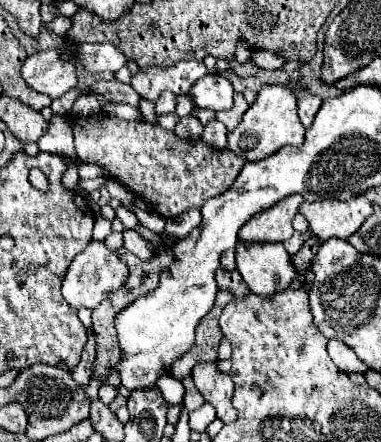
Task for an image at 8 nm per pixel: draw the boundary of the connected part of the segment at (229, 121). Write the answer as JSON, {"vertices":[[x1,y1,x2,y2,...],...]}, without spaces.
{"vertices":[[237,93,235,95,235,105,229,109,229,111,219,111,217,115,215,115,215,119,219,119,229,131,233,131,235,127,237,127,237,123,241,121,241,117,243,117,243,113,247,111,247,101,245,101,245,97,241,95,241,93]]}

